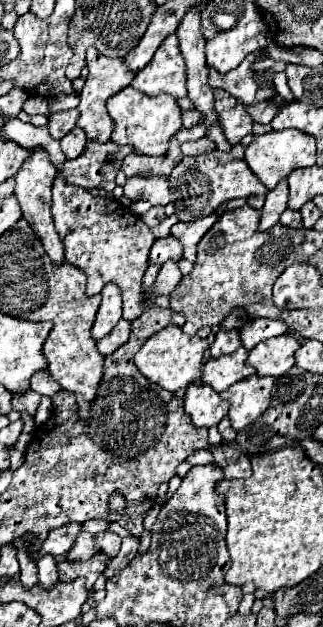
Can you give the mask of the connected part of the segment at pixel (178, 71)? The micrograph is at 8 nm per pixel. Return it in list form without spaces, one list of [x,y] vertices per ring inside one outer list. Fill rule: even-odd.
[[[176,34],[162,42],[154,58],[132,80],[132,88],[148,96],[158,96],[162,92],[176,100],[186,96],[186,64]]]

